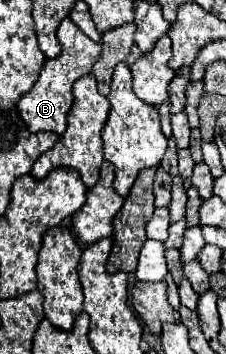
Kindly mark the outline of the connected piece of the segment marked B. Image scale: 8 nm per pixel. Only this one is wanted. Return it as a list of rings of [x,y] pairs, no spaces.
[[[65,17],[57,29],[57,41],[61,45],[61,53],[55,59],[47,59],[43,63],[41,75],[37,79],[37,83],[31,87],[29,93],[25,93],[17,105],[19,115],[23,117],[23,121],[27,123],[27,127],[37,133],[37,131],[55,131],[59,135],[63,135],[65,127],[67,127],[67,113],[73,105],[73,93],[71,87],[73,83],[87,75],[93,67],[93,63],[99,59],[101,55],[101,45],[93,39],[89,39],[85,33],[81,33],[81,29],[69,19]]]

